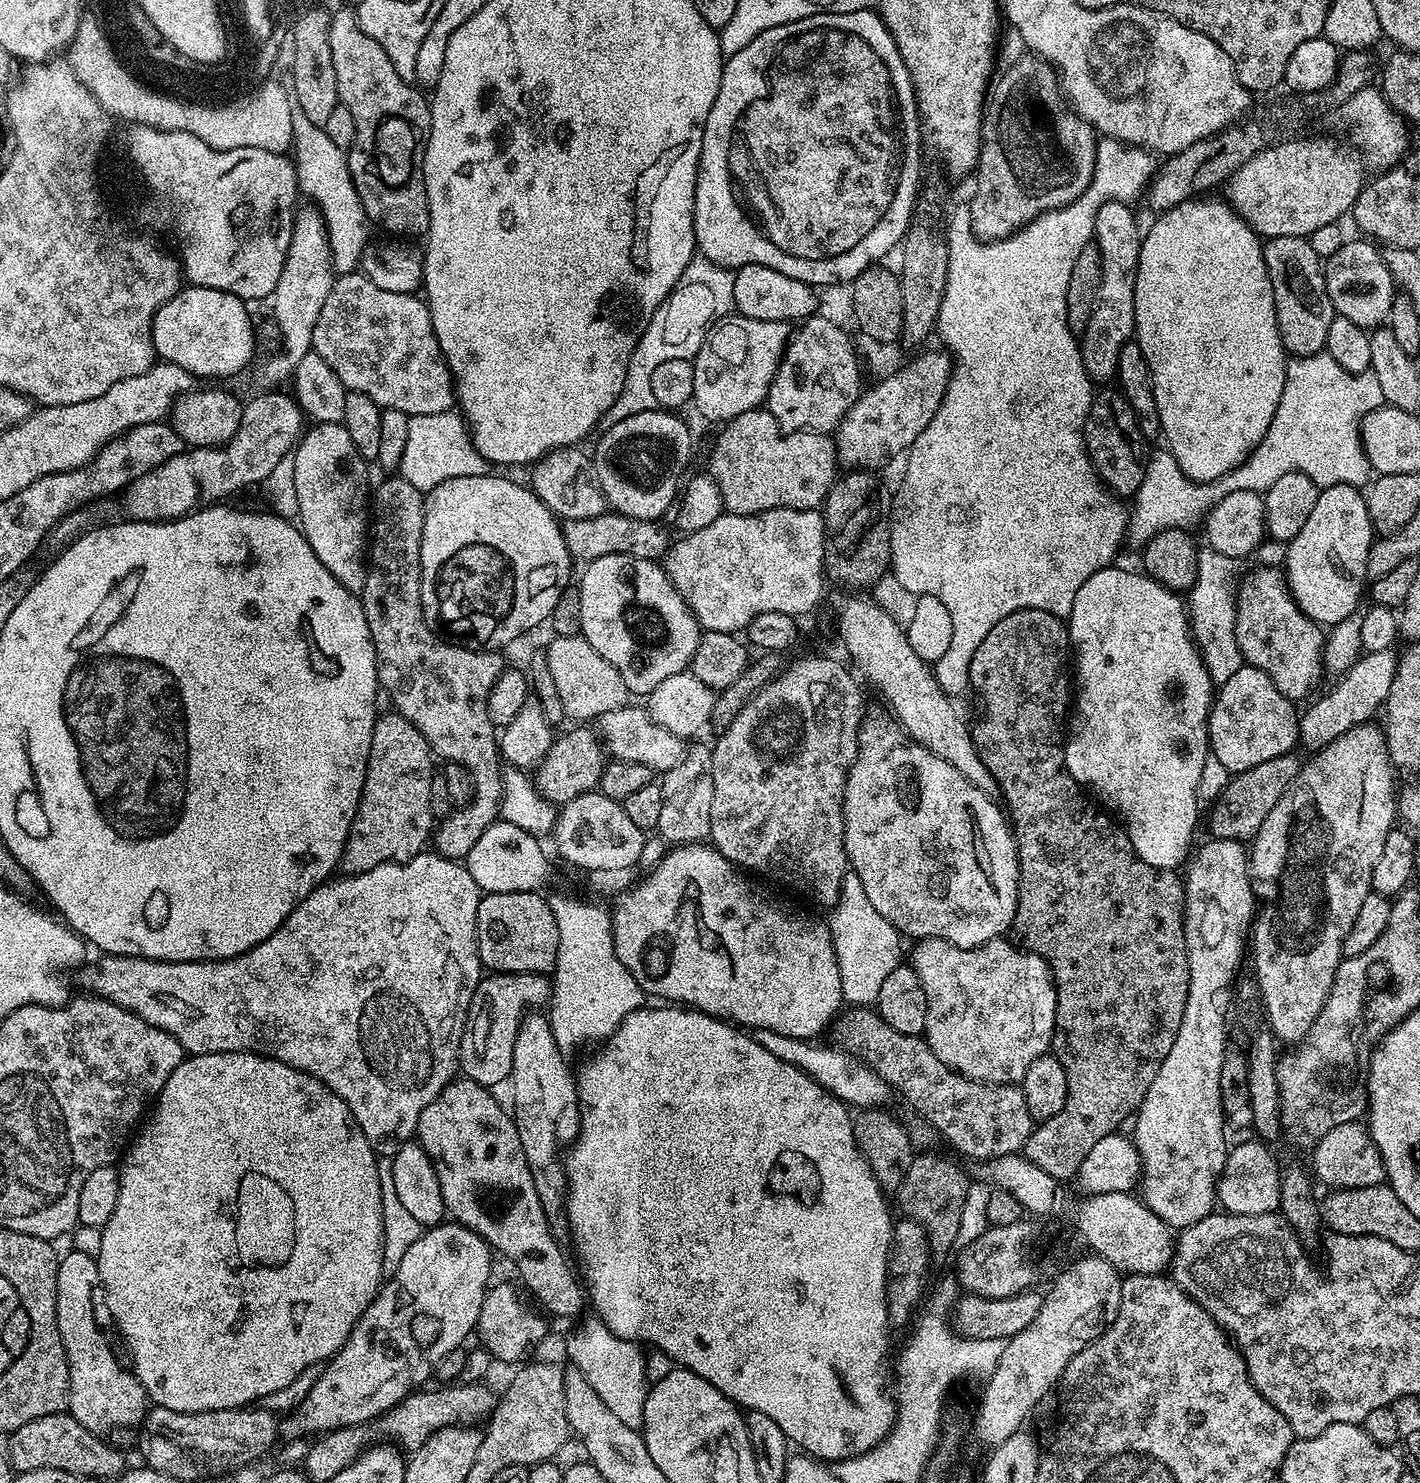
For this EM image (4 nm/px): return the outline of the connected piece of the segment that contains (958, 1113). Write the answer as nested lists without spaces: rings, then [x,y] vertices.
[[[852,1006],[841,1011],[835,1021],[834,1029],[840,1035],[839,1043],[845,1052],[860,1057],[873,1071],[877,1072],[897,1093],[899,1091],[924,1120],[929,1121],[941,1137],[944,1136],[964,1156],[979,1162],[989,1162],[1012,1153],[1019,1153],[1030,1138],[1034,1121],[1030,1110],[1026,1110],[1024,1091],[1014,1084],[983,1084],[977,1080],[958,1074],[950,1066],[946,1066],[930,1050],[927,1040],[920,1036],[898,1034],[894,1026],[890,1026],[880,1017],[879,1012],[868,1006]]]

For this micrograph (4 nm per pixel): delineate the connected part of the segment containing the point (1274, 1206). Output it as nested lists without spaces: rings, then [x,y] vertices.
[[[1259,1139],[1244,1140],[1231,1145],[1220,1181],[1216,1184],[1216,1199],[1223,1211],[1233,1216],[1276,1212],[1280,1206],[1280,1170],[1267,1143]]]

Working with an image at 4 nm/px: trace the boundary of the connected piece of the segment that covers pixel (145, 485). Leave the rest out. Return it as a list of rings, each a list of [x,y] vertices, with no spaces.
[[[264,390],[261,396],[256,396],[244,404],[242,422],[238,422],[238,434],[234,434],[228,444],[221,444],[218,448],[188,448],[170,458],[170,462],[162,462],[162,466],[150,470],[150,474],[142,474],[142,478],[129,484],[122,493],[124,508],[128,511],[127,519],[149,522],[179,520],[189,512],[195,512],[198,505],[211,506],[227,501],[227,496],[232,496],[251,484],[263,485],[270,470],[274,470],[274,466],[278,466],[278,462],[282,462],[282,458],[295,449],[302,434],[300,426],[306,418],[295,399],[287,391],[280,391],[284,390]]]

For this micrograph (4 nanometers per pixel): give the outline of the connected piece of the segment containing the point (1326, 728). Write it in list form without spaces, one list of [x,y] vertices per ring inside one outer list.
[[[1388,649],[1384,652],[1364,652],[1350,670],[1337,680],[1336,686],[1299,715],[1299,745],[1317,752],[1338,739],[1346,730],[1371,721],[1389,696],[1399,655]]]

